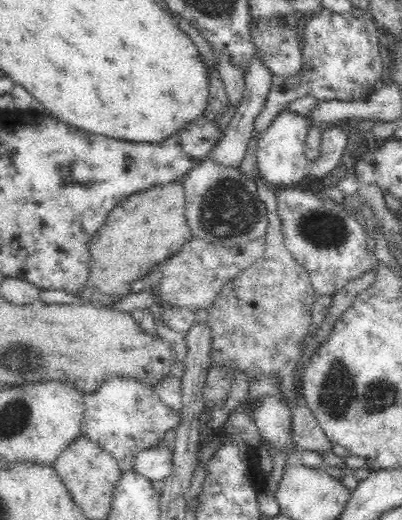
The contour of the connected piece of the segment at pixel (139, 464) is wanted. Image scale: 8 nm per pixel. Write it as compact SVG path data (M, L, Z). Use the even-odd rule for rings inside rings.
M162 442L160 445L138 451L133 459L133 470L149 479L149 481L164 481L171 475L172 450Z

